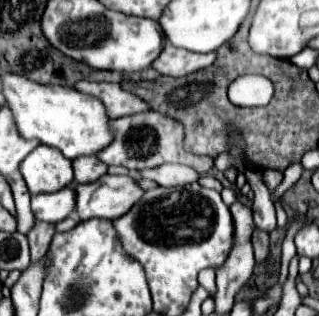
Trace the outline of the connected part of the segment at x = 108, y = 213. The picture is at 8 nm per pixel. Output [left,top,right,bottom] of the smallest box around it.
[72,175,142,221]

